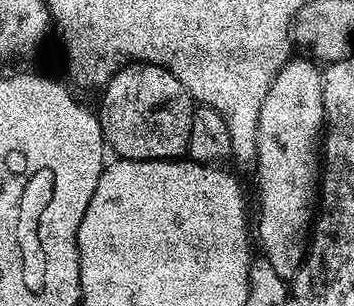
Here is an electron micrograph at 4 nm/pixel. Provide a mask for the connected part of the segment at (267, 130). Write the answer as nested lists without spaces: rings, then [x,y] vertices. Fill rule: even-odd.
[[[290,57],[286,60],[271,81],[267,97],[263,97],[263,109],[259,109],[255,168],[257,191],[261,194],[261,216],[258,219],[256,216],[255,219],[255,239],[259,244],[260,254],[267,261],[271,261],[275,273],[279,273],[279,277],[283,277],[286,281],[292,280],[295,272],[301,268],[311,238],[315,208],[319,203],[319,144],[322,142],[325,126],[322,68],[312,58],[297,58]]]

